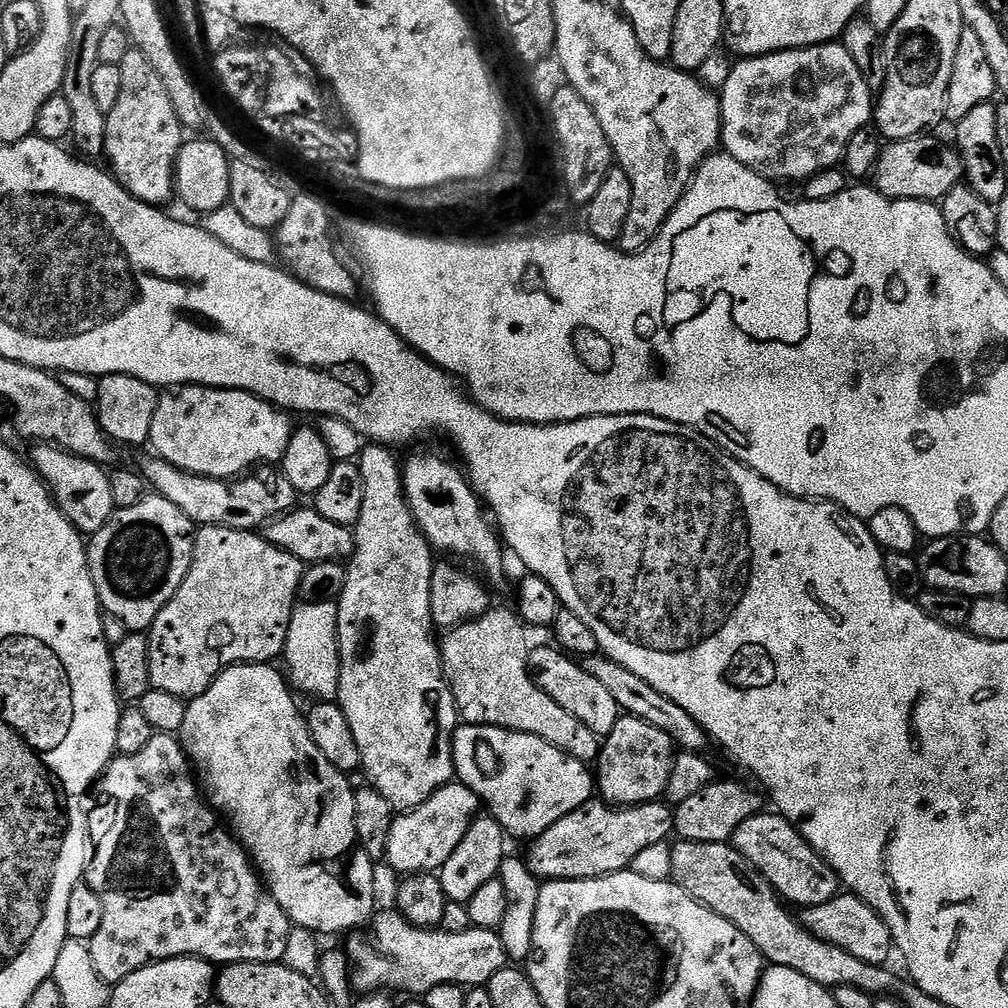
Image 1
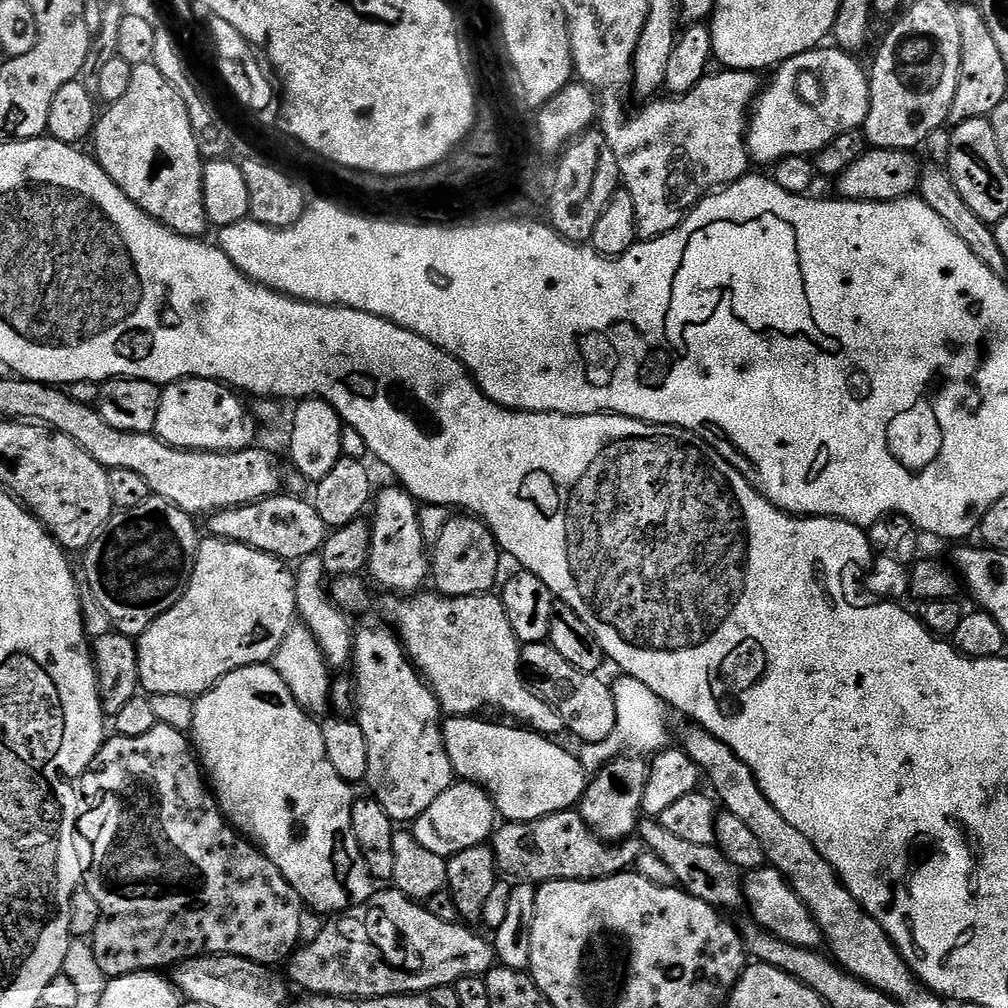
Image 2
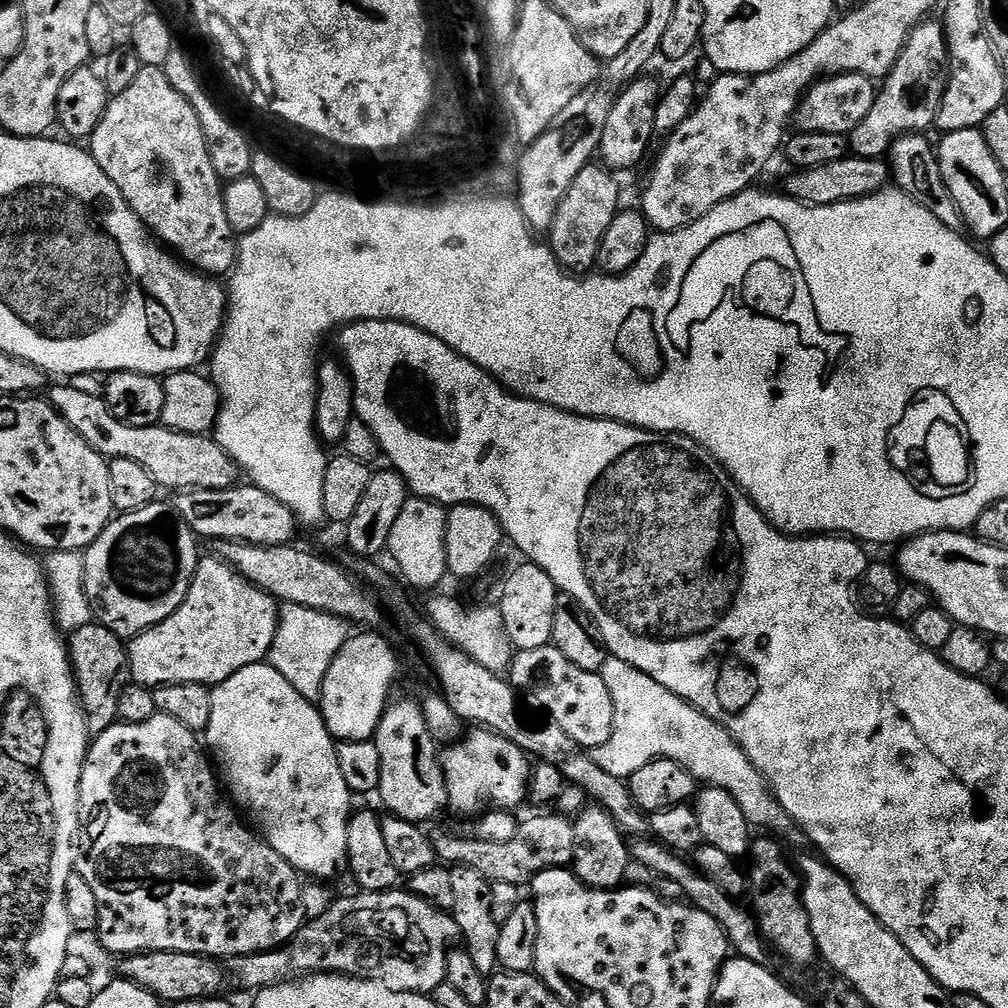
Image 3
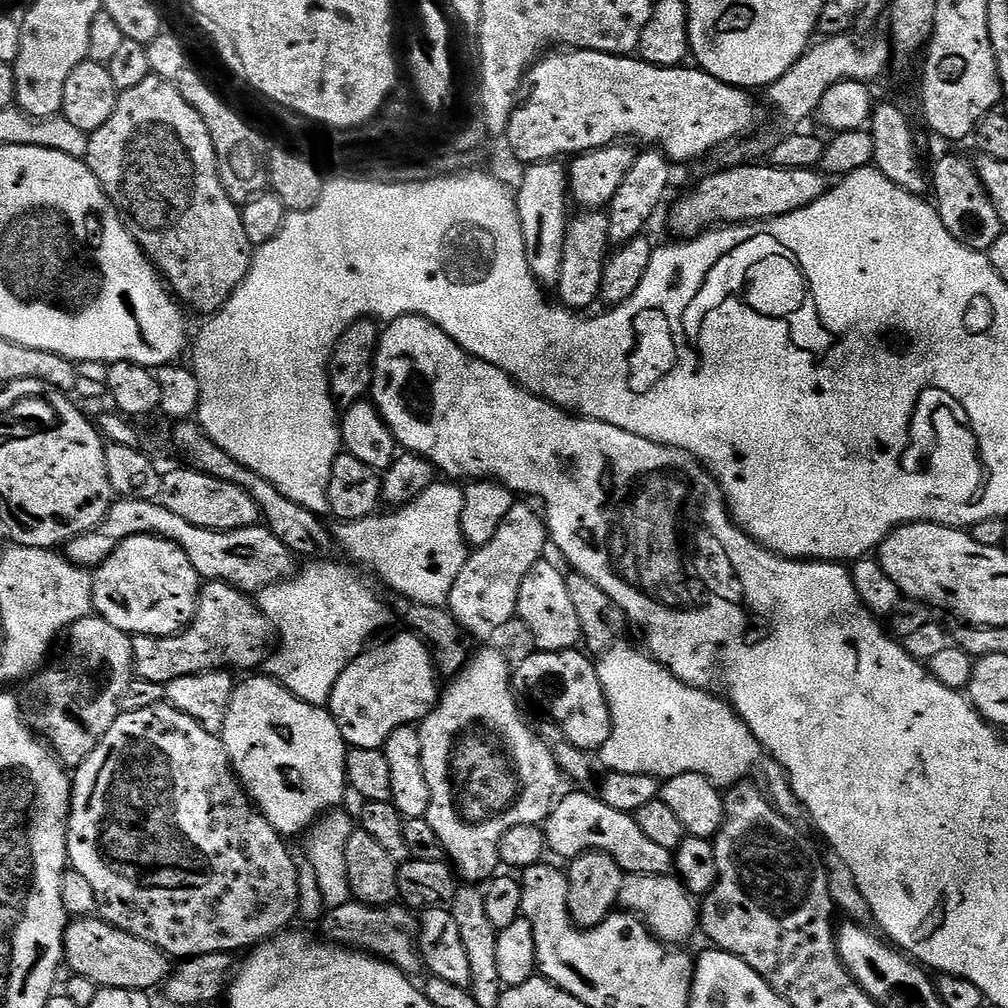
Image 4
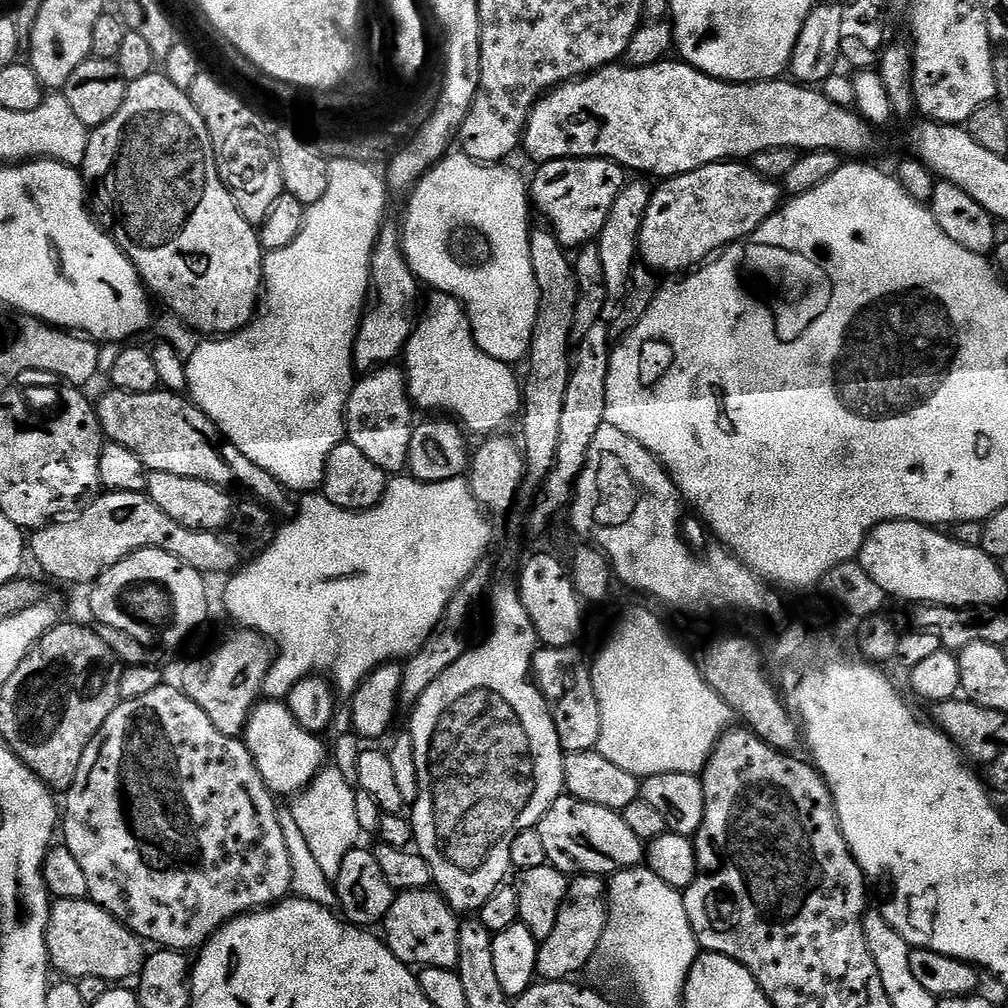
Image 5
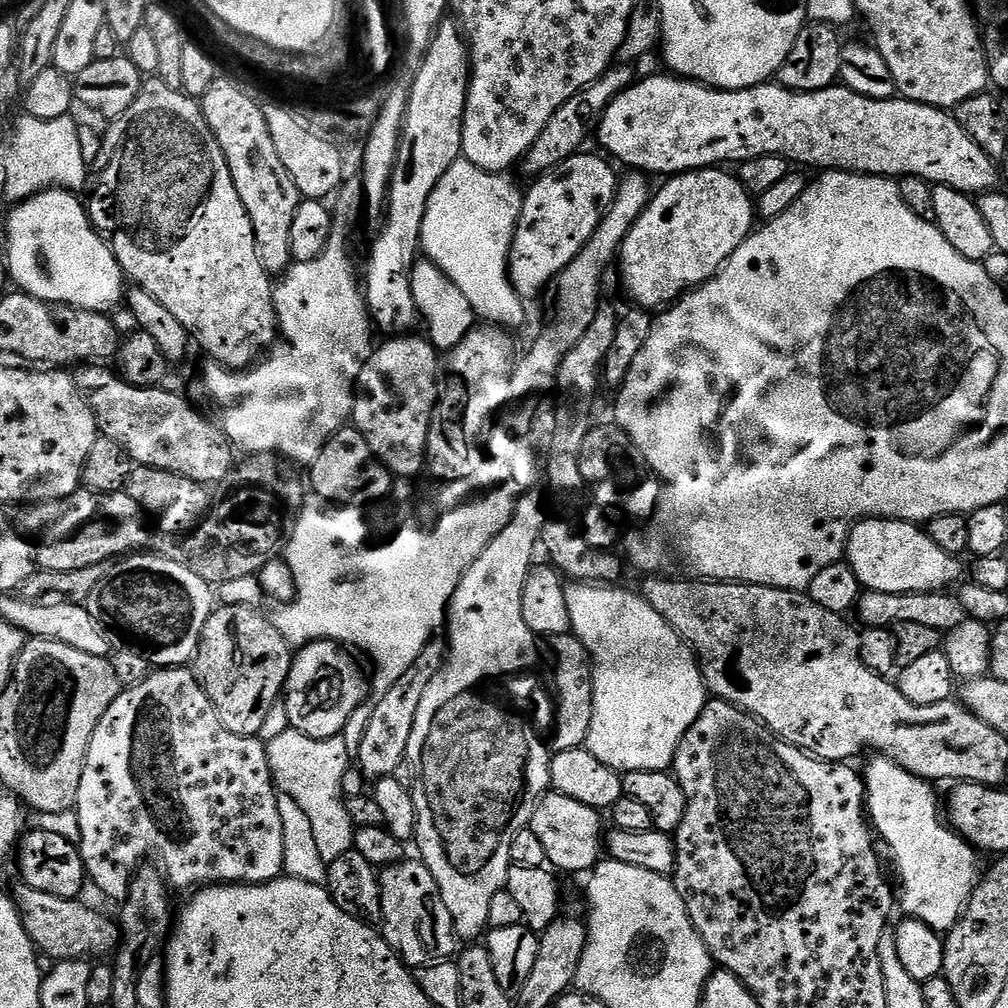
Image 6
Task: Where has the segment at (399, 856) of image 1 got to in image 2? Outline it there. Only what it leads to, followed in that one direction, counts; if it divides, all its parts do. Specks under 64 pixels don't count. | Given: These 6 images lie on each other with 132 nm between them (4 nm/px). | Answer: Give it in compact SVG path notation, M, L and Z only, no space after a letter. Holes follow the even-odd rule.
M453 782L414 821L410 831L416 835L418 842L422 842L422 846L426 846L426 850L447 858L457 856L462 850L470 850L470 846L488 844L497 827L496 803L488 797L488 791L476 784Z

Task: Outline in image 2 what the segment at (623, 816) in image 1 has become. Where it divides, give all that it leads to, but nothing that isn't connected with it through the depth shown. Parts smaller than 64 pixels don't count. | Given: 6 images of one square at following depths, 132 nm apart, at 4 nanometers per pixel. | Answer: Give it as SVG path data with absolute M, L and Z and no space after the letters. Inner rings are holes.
M569 810L567 812L555 812L549 816L543 816L537 820L514 820L511 822L504 822L497 827L496 831L490 837L490 847L492 853L496 856L496 867L505 877L513 878L520 882L543 882L546 880L605 880L608 876L615 876L621 872L629 871L635 865L636 859L640 856L642 851L642 844L639 839L629 838L620 841L619 844L611 845L605 841L600 840L591 830L586 826L586 822L580 817L579 811Z

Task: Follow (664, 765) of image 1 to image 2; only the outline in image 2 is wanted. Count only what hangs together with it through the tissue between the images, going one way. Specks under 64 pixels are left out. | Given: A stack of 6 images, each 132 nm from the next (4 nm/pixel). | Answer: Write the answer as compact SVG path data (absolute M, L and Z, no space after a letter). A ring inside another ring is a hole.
M621 754L595 773L580 799L578 811L586 826L600 840L611 845L635 837L642 819L649 761L640 754Z

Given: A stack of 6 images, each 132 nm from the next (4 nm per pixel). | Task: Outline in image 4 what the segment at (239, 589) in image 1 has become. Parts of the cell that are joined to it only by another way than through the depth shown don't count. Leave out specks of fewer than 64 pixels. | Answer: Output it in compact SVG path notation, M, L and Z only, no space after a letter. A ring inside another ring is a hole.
M217 580L205 583L200 589L200 602L196 605L196 616L192 619L192 623L184 629L183 632L177 632L175 636L132 636L132 666L135 675L146 678L146 682L158 682L159 684L169 684L174 678L186 678L190 674L198 674L199 672L218 672L221 670L232 670L232 667L236 668L252 668L248 670L256 670L256 668L265 663L266 653L268 648L268 636L270 640L270 625L259 610L259 607L255 603L252 604L245 593L239 592L238 589L232 588L229 584L223 584Z

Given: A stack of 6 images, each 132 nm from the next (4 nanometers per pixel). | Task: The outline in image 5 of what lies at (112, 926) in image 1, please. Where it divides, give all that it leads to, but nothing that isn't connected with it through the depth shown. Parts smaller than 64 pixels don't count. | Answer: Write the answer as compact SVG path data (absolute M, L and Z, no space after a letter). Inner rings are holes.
M165 682L142 698L121 702L110 714L110 718L106 718L99 734L88 743L78 766L78 774L68 787L68 801L62 804L62 844L70 850L70 854L74 854L78 866L82 866L86 873L88 895L94 903L105 908L115 920L121 920L141 941L161 949L188 954L191 948L203 948L223 924L229 924L234 918L289 899L292 871L290 854L286 854L286 838L282 838L282 826L278 822L277 797L260 781L254 758L243 739L222 734L222 730L210 722L206 710L198 706L198 702L186 698L179 687L172 685L171 688L170 684Z

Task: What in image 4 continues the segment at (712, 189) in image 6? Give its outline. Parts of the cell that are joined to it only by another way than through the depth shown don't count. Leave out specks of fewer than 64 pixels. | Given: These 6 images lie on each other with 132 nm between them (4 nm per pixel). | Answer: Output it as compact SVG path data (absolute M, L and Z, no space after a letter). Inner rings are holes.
M740 162L737 168L724 168L698 181L696 189L686 193L668 216L668 224L677 232L677 237L695 238L705 229L717 226L750 224L754 220L785 216L818 202L830 187L829 177L820 170L786 170L756 163L760 162Z

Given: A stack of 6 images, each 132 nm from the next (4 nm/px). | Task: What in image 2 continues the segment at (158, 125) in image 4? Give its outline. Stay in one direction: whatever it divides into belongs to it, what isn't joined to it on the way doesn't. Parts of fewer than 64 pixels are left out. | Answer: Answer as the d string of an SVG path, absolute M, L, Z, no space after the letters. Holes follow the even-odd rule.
M149 62L133 67L132 73L130 74L130 87L127 88L126 94L122 94L122 98L118 98L118 102L107 105L107 107L103 109L102 115L97 119L96 131L94 133L94 141L95 140L96 152L94 151L94 159L96 163L102 166L104 173L106 173L147 216L151 216L152 219L160 224L164 224L170 230L174 230L179 236L200 238L205 235L203 233L204 231L209 231L208 215L206 214L206 206L202 198L202 178L204 177L204 165L206 161L198 150L198 142L196 141L194 130L192 129L190 114L186 110L186 102L182 102L182 94L178 94L178 90L174 90L174 86L170 86L170 82L166 82L166 74L162 74L162 70L158 70L156 63Z

